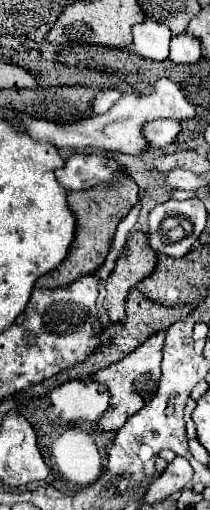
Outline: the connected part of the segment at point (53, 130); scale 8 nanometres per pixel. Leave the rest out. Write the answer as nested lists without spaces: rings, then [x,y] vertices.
[[[164,79],[164,83],[158,83],[152,95],[124,95],[114,109],[110,109],[104,115],[94,115],[90,121],[78,121],[78,125],[58,125],[48,121],[34,121],[24,115],[24,125],[28,125],[28,133],[38,141],[54,141],[58,147],[98,147],[104,151],[118,151],[128,155],[142,155],[152,145],[142,135],[144,123],[150,123],[154,119],[168,117],[166,113],[176,111],[192,111],[192,103],[186,99],[182,87],[174,83],[172,79]]]

